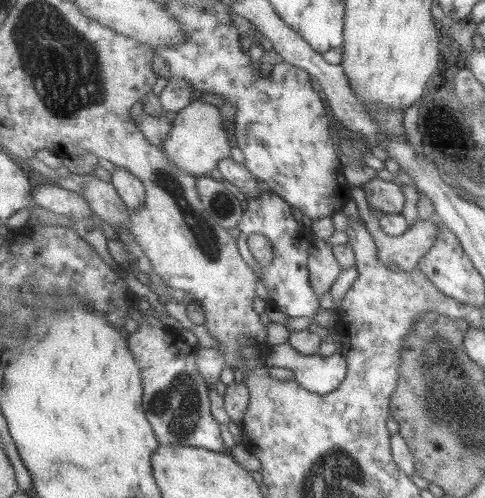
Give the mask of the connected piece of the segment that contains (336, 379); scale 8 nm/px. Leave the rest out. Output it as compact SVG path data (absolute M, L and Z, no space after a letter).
M288 341L284 344L274 346L273 349L268 350L265 356L265 364L269 367L287 368L293 373L293 378L299 384L311 392L319 394L329 394L335 392L346 380L349 374L349 366L347 366L347 357L341 353L335 353L331 356L305 356L299 353Z

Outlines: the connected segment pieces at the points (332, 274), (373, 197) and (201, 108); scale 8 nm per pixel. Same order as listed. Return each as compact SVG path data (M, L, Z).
M316 238L313 244L309 244L311 285L315 293L321 297L329 293L333 284L343 273L341 263L334 253L334 246L328 244L324 238Z
M375 177L363 185L373 209L389 214L399 214L405 208L405 194L400 185L393 181Z
M195 98L173 120L171 135L167 137L162 148L177 168L181 168L193 176L204 177L209 172L219 169L219 163L223 159L232 157L231 144L229 144L227 130L225 130L223 123L225 123L225 118L219 114L219 106Z

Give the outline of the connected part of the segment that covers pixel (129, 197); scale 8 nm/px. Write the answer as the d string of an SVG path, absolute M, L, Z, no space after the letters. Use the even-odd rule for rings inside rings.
M115 166L111 175L111 182L113 182L131 212L136 212L145 206L148 192L145 183L137 175L133 175L131 171L117 166Z

